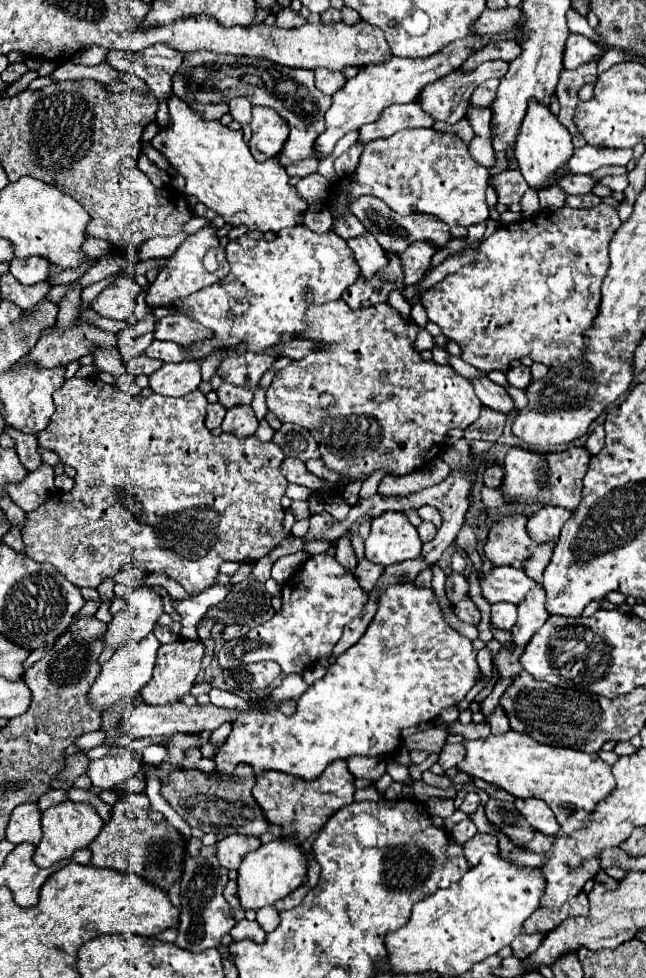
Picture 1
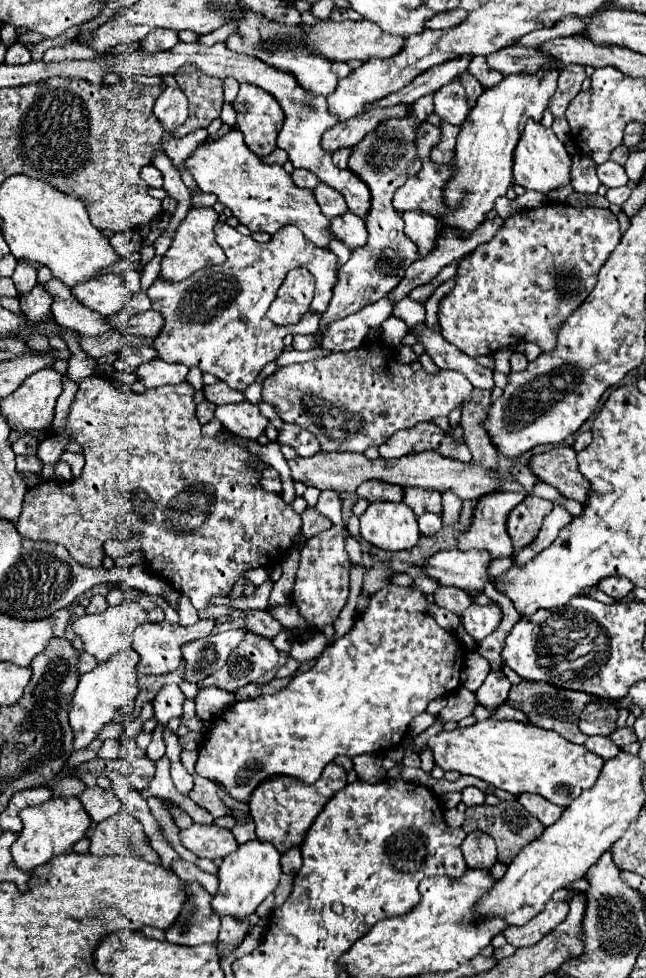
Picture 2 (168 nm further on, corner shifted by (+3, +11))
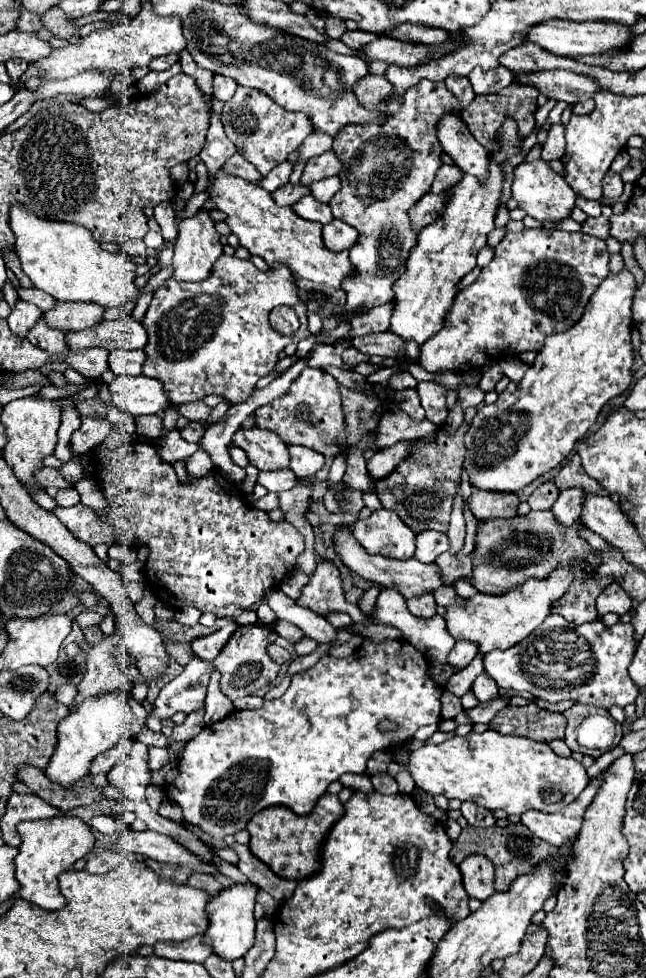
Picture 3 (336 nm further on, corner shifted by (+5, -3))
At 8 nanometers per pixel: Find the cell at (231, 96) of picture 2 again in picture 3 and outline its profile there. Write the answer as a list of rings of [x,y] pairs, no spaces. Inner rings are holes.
[[[220,74],[214,76],[214,98],[226,102],[228,98],[232,98],[232,94],[236,92],[236,88],[238,88],[236,80],[232,80],[228,76],[220,76]]]

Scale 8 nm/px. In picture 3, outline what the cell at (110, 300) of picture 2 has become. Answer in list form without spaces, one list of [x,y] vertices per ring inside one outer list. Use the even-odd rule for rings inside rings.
[[[56,302],[52,310],[44,312],[44,320],[50,328],[74,332],[100,322],[102,314],[104,310],[100,310],[100,306],[92,306],[90,302]]]

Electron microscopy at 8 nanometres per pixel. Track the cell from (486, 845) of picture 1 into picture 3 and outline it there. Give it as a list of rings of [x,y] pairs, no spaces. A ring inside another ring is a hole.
[[[468,856],[458,868],[462,872],[462,882],[470,898],[484,902],[488,896],[494,894],[494,870],[488,858]]]

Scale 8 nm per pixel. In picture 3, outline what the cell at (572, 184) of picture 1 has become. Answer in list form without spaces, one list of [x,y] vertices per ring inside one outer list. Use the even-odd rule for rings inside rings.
[[[578,198],[578,200],[576,200],[576,206],[578,206],[580,210],[584,210],[588,216],[600,216],[600,214],[602,214],[602,206],[600,206],[600,202],[596,202],[596,200]]]

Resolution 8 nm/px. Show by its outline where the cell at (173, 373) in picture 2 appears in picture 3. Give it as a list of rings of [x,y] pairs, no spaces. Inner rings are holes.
[[[116,376],[112,384],[108,384],[112,404],[120,410],[138,418],[142,414],[160,414],[168,406],[168,398],[164,398],[164,388],[160,382],[148,376]]]

